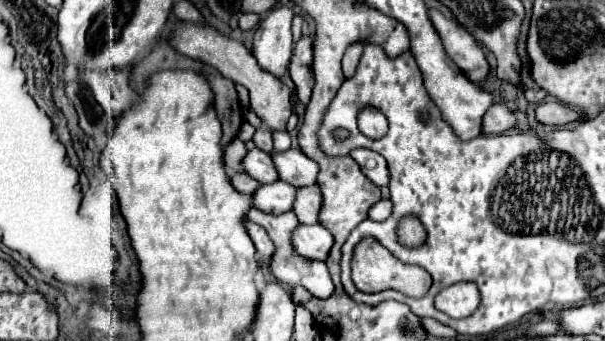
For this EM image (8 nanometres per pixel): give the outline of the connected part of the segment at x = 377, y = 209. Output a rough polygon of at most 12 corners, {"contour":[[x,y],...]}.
{"contour":[[379,201],[369,209],[371,221],[391,215],[391,201]]}

